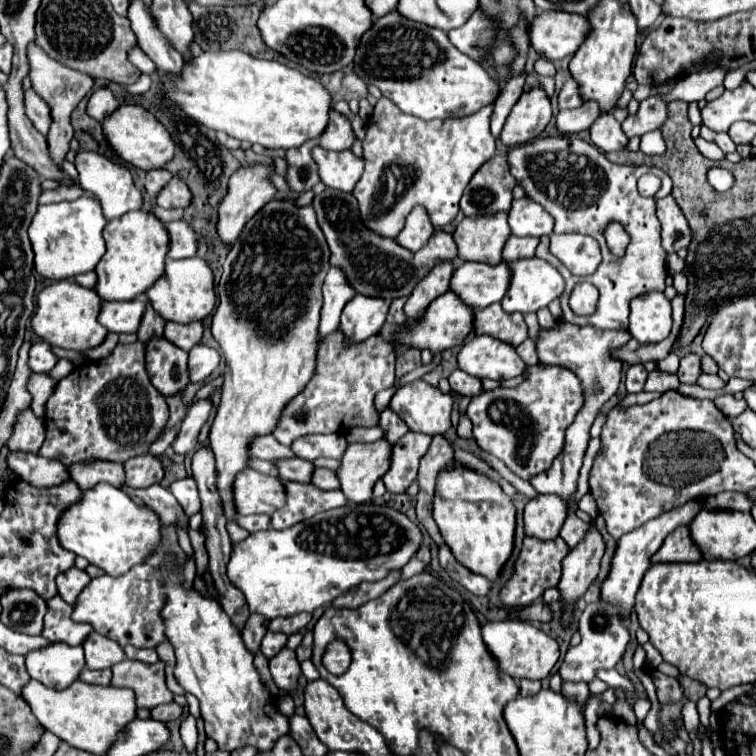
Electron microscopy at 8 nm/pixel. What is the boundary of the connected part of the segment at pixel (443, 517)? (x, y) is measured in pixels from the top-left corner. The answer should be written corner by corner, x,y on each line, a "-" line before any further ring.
455,461
451,469
441,469
433,497
433,519
441,531
441,537
461,565
487,577
489,581
499,577
501,567
513,551
515,505
497,481
463,467
459,461

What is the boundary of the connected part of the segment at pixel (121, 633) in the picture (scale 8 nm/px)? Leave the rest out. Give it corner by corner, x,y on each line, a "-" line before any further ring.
141,563
119,577
111,577
111,575
95,577
77,595
71,619
77,623
81,621
91,623
97,633
117,641
121,647
125,645
157,647
161,641
165,641
163,621
159,617
159,611
163,609
163,601
165,601
165,593
163,593
163,583
159,579
159,571
147,563

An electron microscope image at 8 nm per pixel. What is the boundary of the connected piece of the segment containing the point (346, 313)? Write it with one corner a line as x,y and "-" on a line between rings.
355,295
341,313
341,329
351,341
365,341
385,323
389,301
383,297

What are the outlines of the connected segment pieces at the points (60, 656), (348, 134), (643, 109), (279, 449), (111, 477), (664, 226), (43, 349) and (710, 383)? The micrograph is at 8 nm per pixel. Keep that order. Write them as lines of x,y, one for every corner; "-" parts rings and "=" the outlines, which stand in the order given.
51,643
43,649
27,653
27,673
45,687
65,689
79,679
83,667
83,647
=
331,109
327,129
319,139
319,145
331,151
345,151
345,149
351,149
353,141
355,141
355,133
351,129
351,121
339,111
=
651,95
639,103
637,115
627,117
621,125
625,135
631,139
661,129
665,121
667,121
667,101
663,101
659,95
=
261,435
261,437
253,437
249,443
249,453
257,459
265,459
265,461
275,461
275,459
287,459
293,457
291,449
287,449
285,445
279,445
279,441
275,441
275,437
271,435
=
91,459
71,465
69,477
79,485
79,489
91,489
91,485
97,485
99,481
111,483
115,487
121,487
125,483
123,465
103,459
=
671,195
657,199
657,219
661,223
661,239
663,239
663,249
667,253
675,253
679,249
687,249
691,243
691,229
687,225
685,215
681,213
679,205
=
37,341
29,349
29,367
33,373
49,373
55,367
57,357
51,353
47,341
=
703,375
697,379
697,385
701,385
703,389
723,389
725,387
725,383
721,383
717,375

